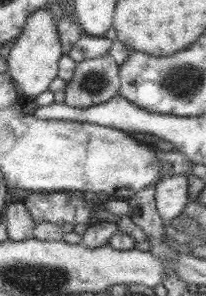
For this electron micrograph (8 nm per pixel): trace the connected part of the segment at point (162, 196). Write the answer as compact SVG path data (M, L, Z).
M166 175L156 181L154 201L161 218L171 222L190 201L188 195L188 175Z

